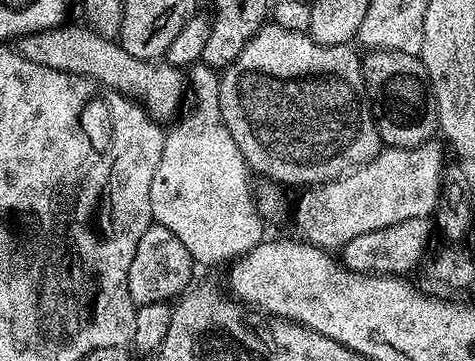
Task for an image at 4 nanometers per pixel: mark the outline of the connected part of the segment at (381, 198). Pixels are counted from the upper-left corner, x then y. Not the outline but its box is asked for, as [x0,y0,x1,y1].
[297,139,447,251]

